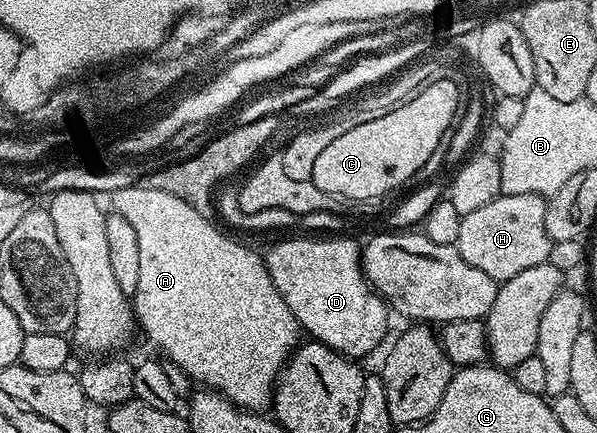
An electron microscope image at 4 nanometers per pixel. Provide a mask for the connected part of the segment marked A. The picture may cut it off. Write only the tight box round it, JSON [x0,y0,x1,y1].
[110,184,302,412]

